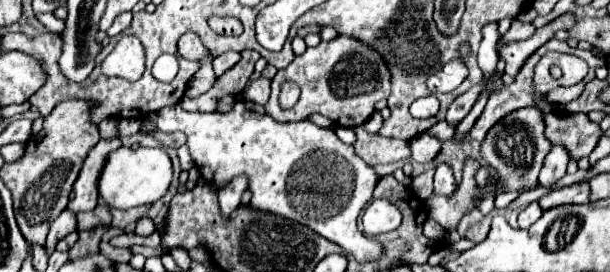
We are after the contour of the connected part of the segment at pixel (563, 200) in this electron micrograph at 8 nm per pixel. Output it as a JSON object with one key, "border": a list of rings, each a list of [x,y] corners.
{"border":[[[588,181],[574,183],[568,187],[560,187],[556,191],[550,191],[540,199],[542,209],[550,209],[554,205],[566,205],[566,203],[588,203],[590,201],[590,185]]]}

